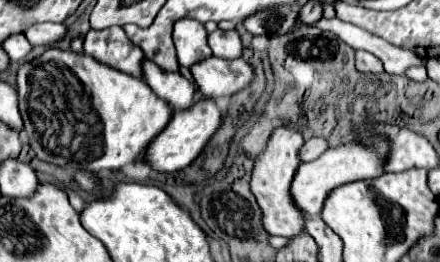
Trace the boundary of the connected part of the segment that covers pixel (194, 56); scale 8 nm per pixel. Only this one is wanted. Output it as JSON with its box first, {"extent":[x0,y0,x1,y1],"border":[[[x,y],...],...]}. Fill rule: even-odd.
{"extent":[173,19,211,69],"border":[[[195,19],[177,21],[173,29],[173,41],[181,67],[189,69],[191,65],[211,57],[211,47],[207,45],[207,31]]]}

